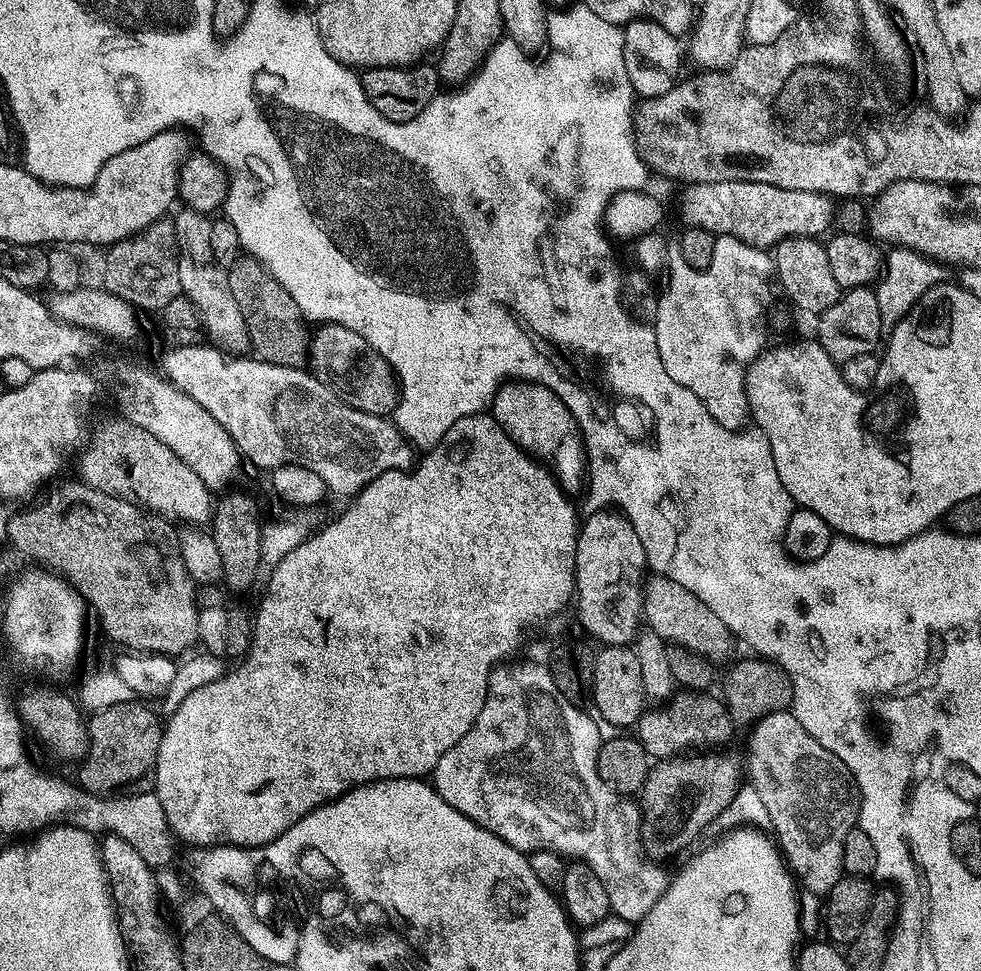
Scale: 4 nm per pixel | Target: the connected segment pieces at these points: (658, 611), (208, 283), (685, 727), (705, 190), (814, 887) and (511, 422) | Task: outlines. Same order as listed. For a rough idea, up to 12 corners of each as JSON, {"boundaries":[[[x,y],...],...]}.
{"boundaries":[[[665,576],[645,585],[643,623],[713,662],[734,637],[706,602]],[[206,246],[182,253],[182,292],[199,308],[207,343],[251,351],[228,271]],[[723,699],[692,716],[645,711],[634,735],[653,761],[720,750],[737,721]],[[762,182],[693,184],[693,228],[771,249],[820,238],[829,197]],[[791,711],[748,736],[750,787],[807,891],[845,875],[853,773]],[[509,378],[490,414],[547,461],[566,492],[585,487],[584,438],[554,390]]]}

